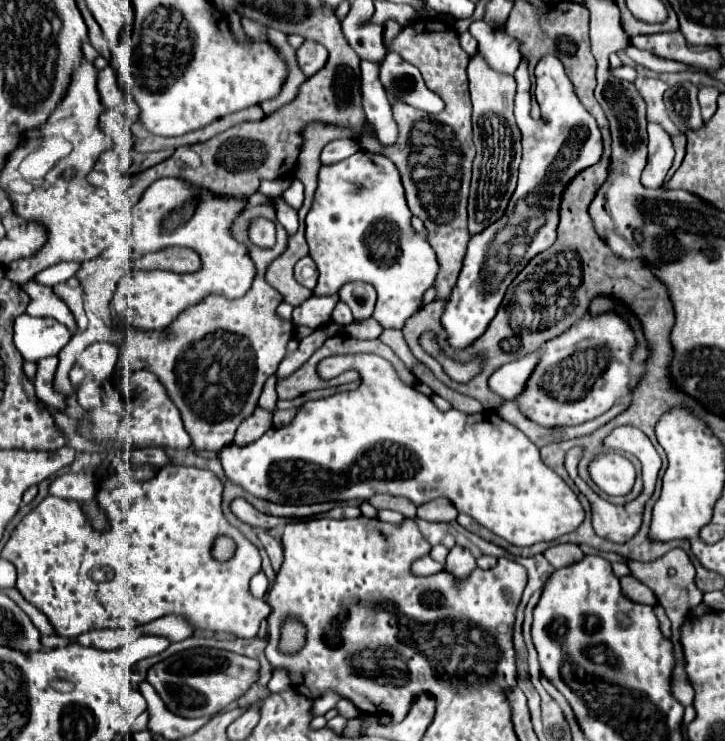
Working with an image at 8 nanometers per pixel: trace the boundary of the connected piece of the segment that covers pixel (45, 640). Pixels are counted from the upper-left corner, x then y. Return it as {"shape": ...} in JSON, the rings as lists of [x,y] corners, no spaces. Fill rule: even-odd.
{"shape":[[[42,635],[42,645],[44,647],[48,647],[48,649],[54,649],[54,647],[64,647],[64,645],[68,645],[68,643],[72,643],[70,639],[66,639],[66,637],[58,637],[58,635]]]}

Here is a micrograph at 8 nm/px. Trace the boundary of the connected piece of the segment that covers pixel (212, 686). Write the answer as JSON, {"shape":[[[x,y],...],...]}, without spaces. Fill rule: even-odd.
{"shape":[[[190,649],[172,655],[148,669],[146,681],[156,689],[164,705],[180,717],[214,717],[228,703],[242,697],[256,681],[258,663],[254,659],[218,649]]]}

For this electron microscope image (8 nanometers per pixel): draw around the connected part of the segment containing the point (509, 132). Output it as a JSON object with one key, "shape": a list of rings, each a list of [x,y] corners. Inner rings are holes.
{"shape":[[[478,55],[470,59],[467,76],[470,99],[474,107],[472,125],[474,125],[474,145],[476,145],[476,159],[474,159],[470,199],[468,199],[468,229],[470,235],[476,235],[504,215],[506,205],[516,189],[522,145],[520,145],[520,129],[512,113],[514,95],[516,95],[514,77],[499,75],[498,72],[492,71]]]}

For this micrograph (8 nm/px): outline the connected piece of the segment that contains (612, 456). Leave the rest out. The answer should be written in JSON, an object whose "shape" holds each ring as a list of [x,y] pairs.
{"shape":[[[614,451],[596,457],[590,463],[590,475],[594,483],[608,495],[626,495],[632,489],[636,477],[634,465]]]}

